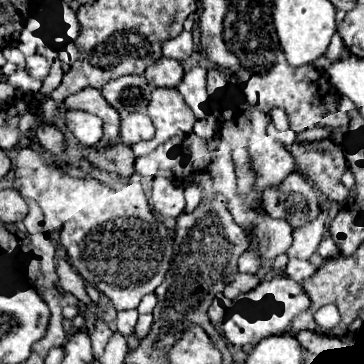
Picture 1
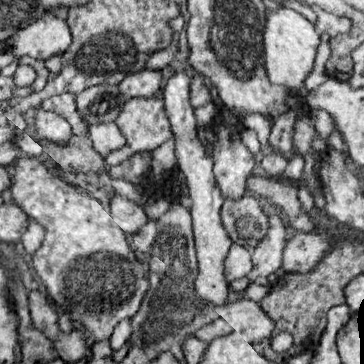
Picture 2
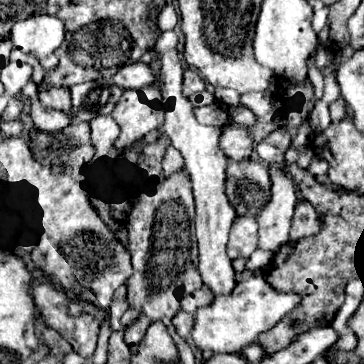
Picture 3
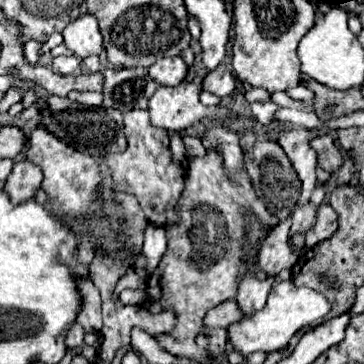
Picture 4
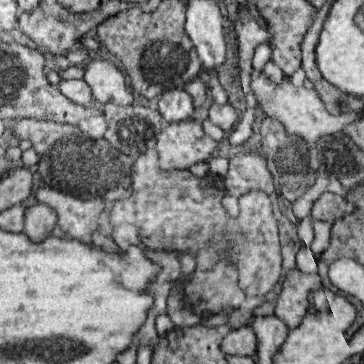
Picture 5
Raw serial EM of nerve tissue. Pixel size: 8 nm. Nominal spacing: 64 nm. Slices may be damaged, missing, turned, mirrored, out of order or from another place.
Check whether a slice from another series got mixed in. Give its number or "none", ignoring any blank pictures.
none

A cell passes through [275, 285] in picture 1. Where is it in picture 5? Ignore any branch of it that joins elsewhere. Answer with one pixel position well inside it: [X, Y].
[327, 339]

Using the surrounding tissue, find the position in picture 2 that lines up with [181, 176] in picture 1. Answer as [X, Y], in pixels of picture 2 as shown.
[140, 194]

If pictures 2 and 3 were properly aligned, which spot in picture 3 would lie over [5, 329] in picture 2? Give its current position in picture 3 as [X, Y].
[14, 324]

